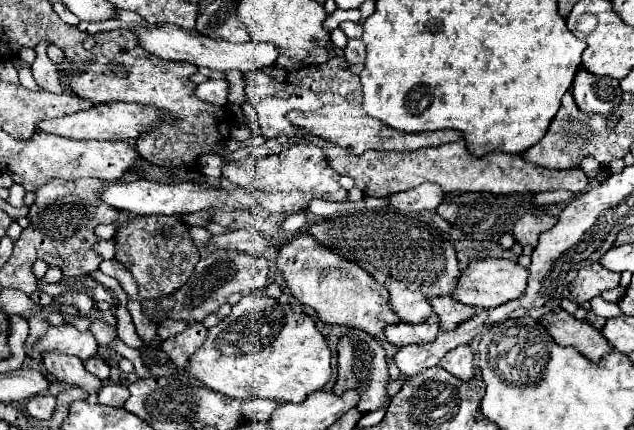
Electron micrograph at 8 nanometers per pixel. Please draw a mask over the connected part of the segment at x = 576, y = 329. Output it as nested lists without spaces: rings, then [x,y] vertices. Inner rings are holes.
[[[565,310],[557,314],[545,314],[539,322],[551,332],[559,346],[573,346],[591,362],[601,362],[613,350],[613,346],[597,328],[593,328],[587,320],[573,318]]]

